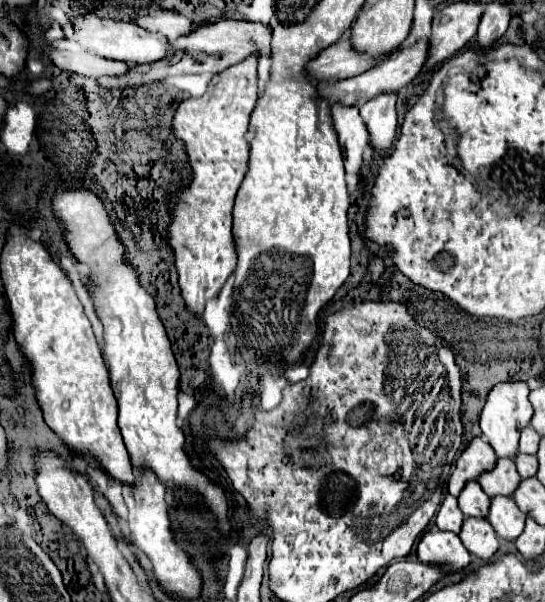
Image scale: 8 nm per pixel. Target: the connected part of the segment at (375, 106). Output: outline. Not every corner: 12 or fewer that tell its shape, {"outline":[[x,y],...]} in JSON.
{"outline":[[396,93],[360,107],[370,147],[384,155],[396,137]]}

